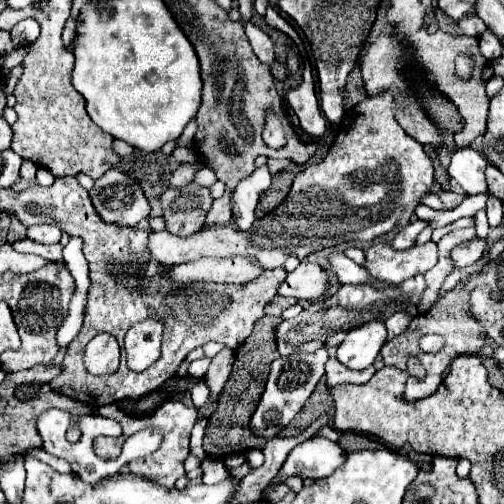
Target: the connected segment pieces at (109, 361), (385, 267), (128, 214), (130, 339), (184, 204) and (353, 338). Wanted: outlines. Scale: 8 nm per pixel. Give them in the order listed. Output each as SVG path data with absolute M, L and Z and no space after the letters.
M97 335L85 348L84 366L89 373L107 375L119 367L119 345L111 335Z
M433 241L423 245L413 245L405 251L393 249L389 243L373 243L363 249L365 263L369 277L375 281L389 281L393 285L419 275L427 273L437 263L437 245Z
M119 169L103 173L91 189L91 201L107 223L137 227L151 213L141 185Z
M147 319L131 327L125 335L125 351L127 351L127 367L131 371L145 371L159 359L163 323Z
M187 183L183 187L169 187L163 193L161 203L167 231L179 237L189 237L201 231L201 227L205 225L213 197L209 193L209 187Z
M371 321L359 329L351 329L337 349L337 361L349 369L367 369L375 363L379 349L387 339L383 321Z

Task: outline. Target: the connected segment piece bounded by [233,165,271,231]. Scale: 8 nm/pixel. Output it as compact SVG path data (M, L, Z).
M265 165L265 167L257 167L257 171L247 179L243 179L233 191L233 219L239 229L243 231L251 229L251 223L255 221L255 207L259 195L269 187L269 183L271 183L271 175Z

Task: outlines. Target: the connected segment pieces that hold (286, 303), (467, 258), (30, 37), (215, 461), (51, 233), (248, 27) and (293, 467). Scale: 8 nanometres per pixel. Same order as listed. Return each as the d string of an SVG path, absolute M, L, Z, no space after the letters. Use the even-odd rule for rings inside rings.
M275 297L275 299L271 299L271 303L267 303L267 315L279 315L283 309L287 309L287 307L291 307L291 305L295 305L297 301L295 299L287 299L287 297Z
M473 239L473 241L461 243L459 247L455 247L455 249L451 251L449 257L451 257L451 261L453 261L455 267L465 267L465 265L475 263L475 261L483 255L485 247L487 247L485 241L481 241L481 239Z
M25 19L11 29L11 41L15 49L33 43L37 37L39 37L39 23L35 19Z
M209 455L209 457L201 463L201 467L203 467L203 471L205 471L205 473L203 473L203 485L215 485L215 483L225 481L225 479L231 477L229 471L225 471L223 461L221 461L219 457Z
M35 225L27 229L27 237L37 243L59 243L61 235L61 229L55 225Z
M243 21L243 27L245 27L247 39L249 39L255 55L259 57L259 61L263 61L265 65L271 65L275 61L275 53L273 53L271 39L261 29L257 29L251 21Z
M311 437L299 443L289 453L277 477L271 479L271 483L265 489L261 489L261 497L265 497L271 487L285 483L289 477L301 477L311 481L325 479L327 475L333 475L333 471L339 469L343 463L345 463L345 453L337 443L325 437Z

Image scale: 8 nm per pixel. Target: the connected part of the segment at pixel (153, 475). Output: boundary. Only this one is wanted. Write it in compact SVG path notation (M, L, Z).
M167 401L163 405L159 405L153 413L145 415L145 417L129 417L123 411L117 409L117 405L105 405L95 409L95 413L105 413L109 417L113 417L115 421L119 421L123 425L123 429L143 429L143 427L157 427L163 431L163 445L151 453L149 457L137 459L129 463L130 472L151 479L159 485L165 487L175 487L175 481L185 473L183 469L183 459L189 455L189 437L191 437L191 429L195 425L197 419L197 409L195 407L187 407L181 401Z

